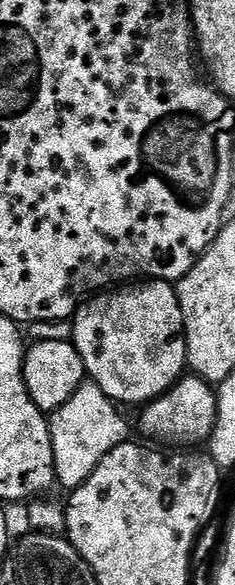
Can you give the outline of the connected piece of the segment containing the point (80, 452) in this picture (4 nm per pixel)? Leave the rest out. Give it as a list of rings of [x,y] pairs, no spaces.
[[[85,381],[63,407],[50,414],[56,477],[65,490],[72,491],[81,486],[111,450],[128,442],[129,425],[116,409],[116,404],[97,384]]]

